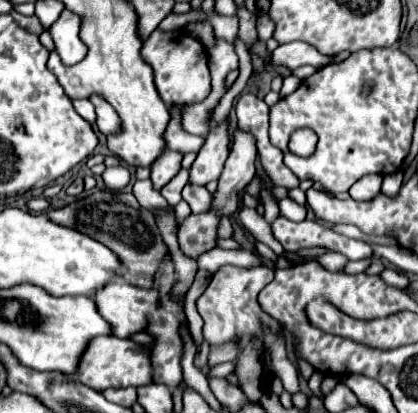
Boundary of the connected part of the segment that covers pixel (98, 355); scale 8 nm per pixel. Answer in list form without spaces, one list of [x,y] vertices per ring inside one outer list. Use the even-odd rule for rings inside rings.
[[[97,336],[91,340],[89,348],[85,348],[85,352],[81,354],[77,374],[81,384],[97,392],[103,392],[105,388],[127,388],[127,386],[137,388],[143,384],[151,384],[149,350],[145,346],[135,344],[133,340],[121,340],[117,336]]]

